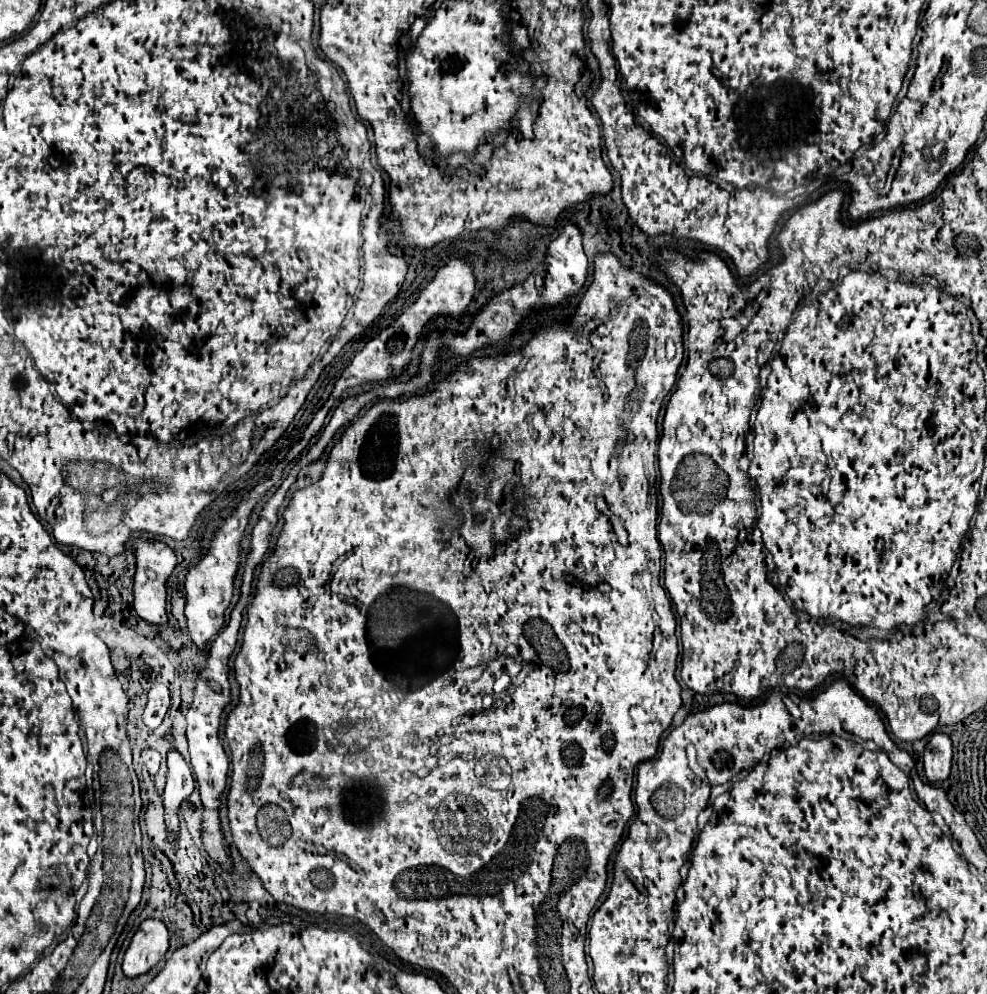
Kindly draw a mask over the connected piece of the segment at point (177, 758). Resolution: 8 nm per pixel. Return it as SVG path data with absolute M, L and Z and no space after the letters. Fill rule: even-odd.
M171 747L167 751L167 785L163 793L163 805L165 805L165 819L167 827L177 833L179 821L177 821L177 809L185 797L189 797L195 791L195 779L191 773L191 767L183 759L183 755Z

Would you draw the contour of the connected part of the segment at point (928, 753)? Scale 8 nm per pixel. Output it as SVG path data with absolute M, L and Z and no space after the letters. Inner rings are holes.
M933 733L923 753L923 767L927 779L931 783L945 781L951 771L951 759L953 759L953 749L949 735Z

